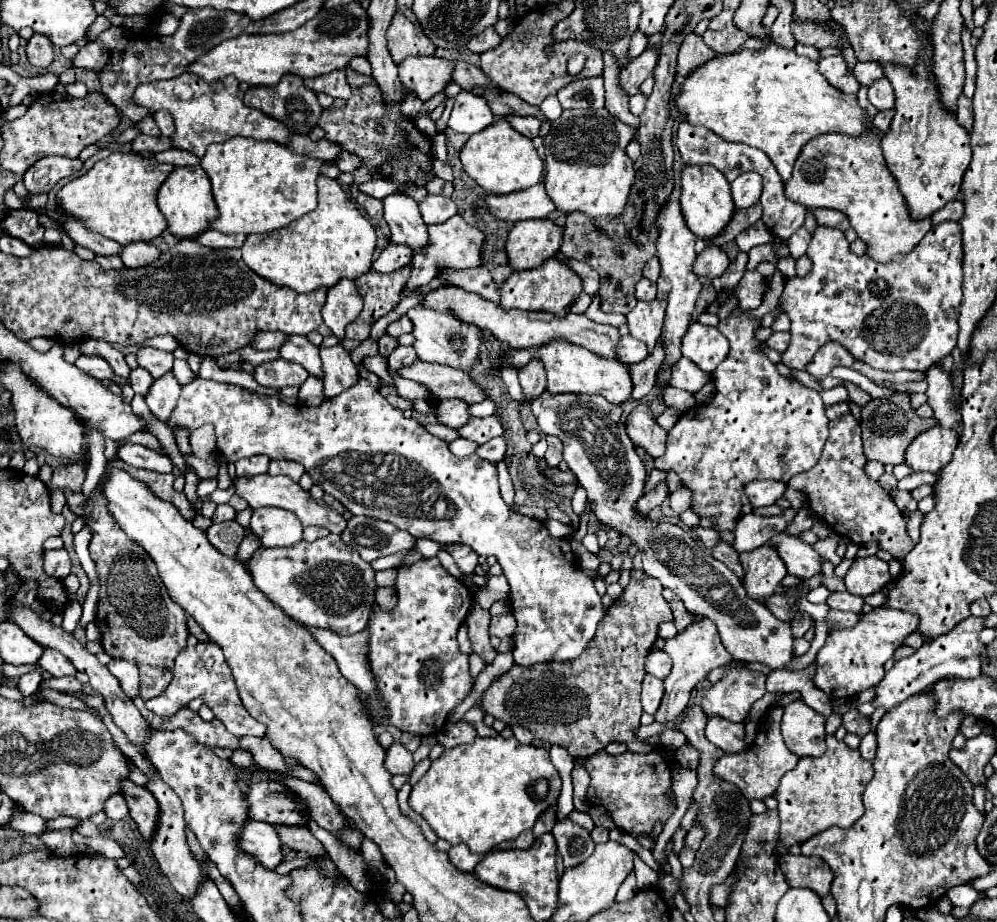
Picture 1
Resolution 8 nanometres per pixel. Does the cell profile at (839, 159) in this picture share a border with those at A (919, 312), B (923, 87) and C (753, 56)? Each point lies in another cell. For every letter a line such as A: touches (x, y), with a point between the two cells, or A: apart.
A: touches (898, 253)
B: touches (897, 184)
C: touches (819, 135)

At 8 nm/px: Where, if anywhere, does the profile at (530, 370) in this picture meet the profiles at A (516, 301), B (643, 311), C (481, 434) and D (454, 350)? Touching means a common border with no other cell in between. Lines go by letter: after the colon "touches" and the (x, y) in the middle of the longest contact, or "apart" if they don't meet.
A: apart
B: apart
C: apart
D: apart

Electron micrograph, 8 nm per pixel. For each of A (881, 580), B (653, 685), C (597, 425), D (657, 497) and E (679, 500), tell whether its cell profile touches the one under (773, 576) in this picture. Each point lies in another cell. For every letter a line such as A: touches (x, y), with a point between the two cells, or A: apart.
A: apart
B: apart
C: touches (749, 596)
D: apart
E: apart

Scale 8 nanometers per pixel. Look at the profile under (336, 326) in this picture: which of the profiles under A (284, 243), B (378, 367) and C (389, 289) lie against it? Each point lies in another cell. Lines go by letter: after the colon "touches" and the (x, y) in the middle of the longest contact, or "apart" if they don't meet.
A: touches (340, 280)
B: apart
C: touches (360, 310)

